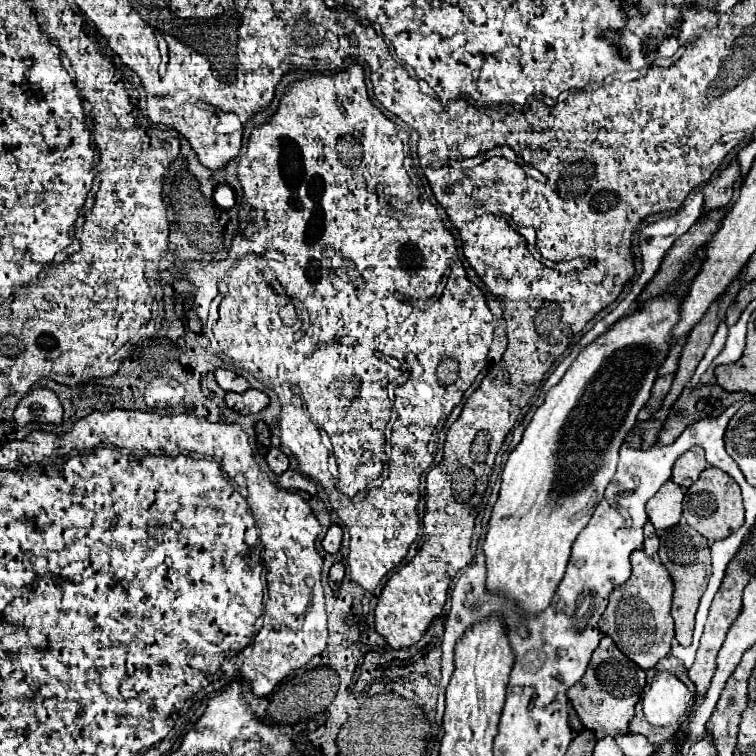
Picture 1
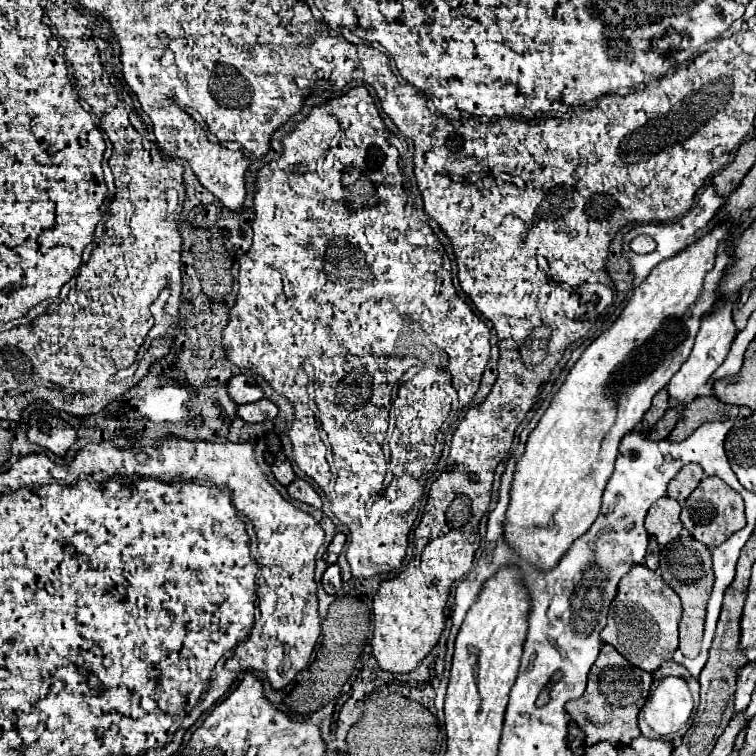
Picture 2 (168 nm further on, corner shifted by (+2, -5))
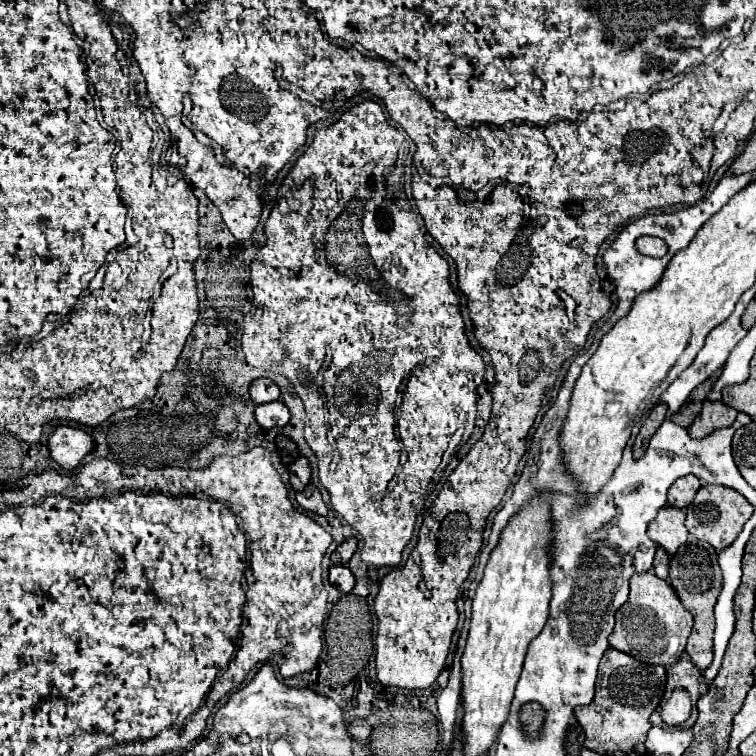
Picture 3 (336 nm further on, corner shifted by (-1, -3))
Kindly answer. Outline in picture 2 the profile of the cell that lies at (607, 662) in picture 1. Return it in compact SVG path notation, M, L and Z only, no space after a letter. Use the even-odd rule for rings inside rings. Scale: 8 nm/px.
M605 644L599 652L599 660L589 672L589 684L585 694L579 700L567 702L567 714L577 722L585 732L585 746L593 746L601 740L607 740L615 748L629 746L641 732L637 726L639 710L645 706L651 692L653 676L625 660L615 652L611 644Z

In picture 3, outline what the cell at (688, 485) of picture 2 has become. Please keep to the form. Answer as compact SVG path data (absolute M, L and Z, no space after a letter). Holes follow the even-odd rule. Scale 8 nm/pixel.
M694 474L678 478L668 490L668 504L676 508L686 508L700 488L700 480Z

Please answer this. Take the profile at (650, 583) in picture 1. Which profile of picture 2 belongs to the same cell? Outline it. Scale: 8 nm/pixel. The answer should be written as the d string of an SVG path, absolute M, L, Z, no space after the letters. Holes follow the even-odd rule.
M643 564L633 566L619 582L619 592L609 608L607 626L601 632L601 640L611 644L623 658L639 666L645 672L655 672L663 662L673 658L679 646L677 626L681 620L681 600L663 582L659 572L649 570Z

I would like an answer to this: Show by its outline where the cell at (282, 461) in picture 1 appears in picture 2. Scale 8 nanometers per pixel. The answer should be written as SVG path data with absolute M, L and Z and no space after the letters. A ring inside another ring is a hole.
M285 456L285 468L271 468L271 470L273 470L273 476L277 478L277 482L281 486L289 486L295 480L295 472L293 472L291 462L289 462L287 456Z

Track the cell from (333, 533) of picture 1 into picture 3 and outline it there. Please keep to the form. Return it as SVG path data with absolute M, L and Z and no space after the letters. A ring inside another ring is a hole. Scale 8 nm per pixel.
M352 536L352 538L346 538L346 540L336 548L334 558L336 558L338 564L346 564L346 562L350 560L350 556L352 556L354 550L356 550L356 542L358 542L358 540Z

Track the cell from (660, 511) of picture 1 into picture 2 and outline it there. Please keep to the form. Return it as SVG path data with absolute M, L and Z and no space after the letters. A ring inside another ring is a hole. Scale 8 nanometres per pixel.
M663 496L661 500L657 500L649 508L649 512L645 516L645 530L647 530L647 534L649 536L655 536L655 540L661 546L669 544L683 530L683 524L679 520L679 514L681 514L679 502L675 502L669 496Z

